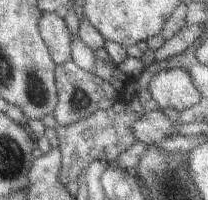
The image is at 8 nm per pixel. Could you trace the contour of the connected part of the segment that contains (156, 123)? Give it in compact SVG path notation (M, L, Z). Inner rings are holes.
M161 109L148 111L138 120L135 120L130 127L132 137L137 141L144 142L146 145L152 145L163 138L176 135L176 125L178 122L169 119L162 114Z

